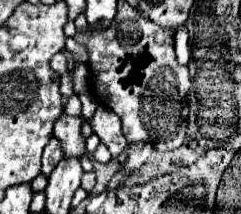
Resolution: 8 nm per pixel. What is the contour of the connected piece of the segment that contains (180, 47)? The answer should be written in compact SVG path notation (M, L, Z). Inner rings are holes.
M183 26L175 28L175 52L179 56L181 64L187 64L191 58L191 50L187 46L187 30Z

